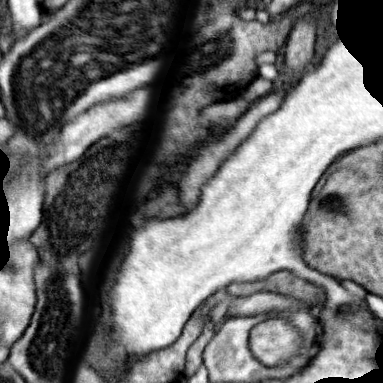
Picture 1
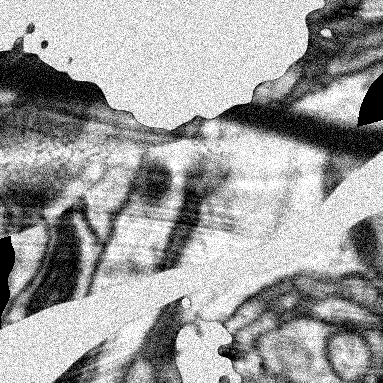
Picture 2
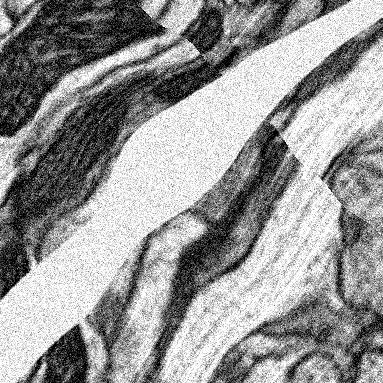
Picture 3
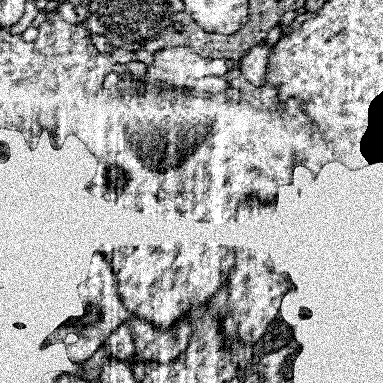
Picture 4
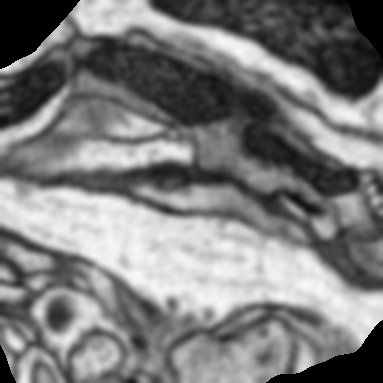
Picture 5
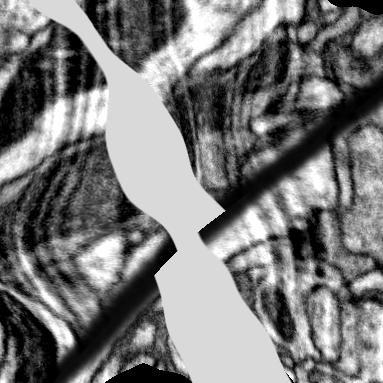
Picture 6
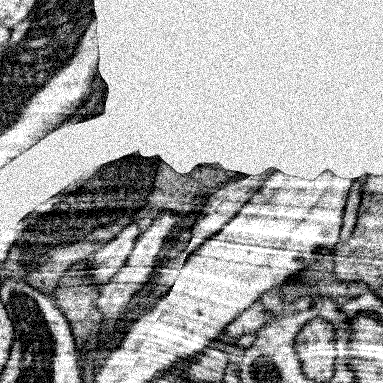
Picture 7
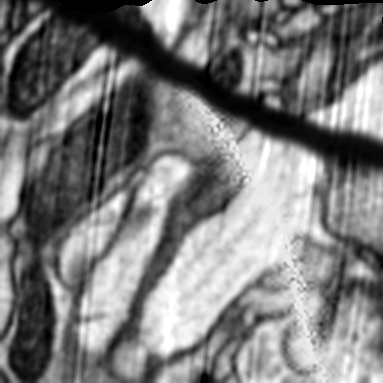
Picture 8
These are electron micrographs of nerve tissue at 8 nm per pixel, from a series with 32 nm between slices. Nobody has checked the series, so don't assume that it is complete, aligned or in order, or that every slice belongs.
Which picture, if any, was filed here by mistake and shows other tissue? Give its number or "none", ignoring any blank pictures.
4

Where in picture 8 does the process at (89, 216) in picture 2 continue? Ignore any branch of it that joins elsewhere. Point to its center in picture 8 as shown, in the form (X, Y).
(90, 238)

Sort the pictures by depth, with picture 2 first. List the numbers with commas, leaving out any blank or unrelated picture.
2, 1, 8, 3, 5, 7, 6

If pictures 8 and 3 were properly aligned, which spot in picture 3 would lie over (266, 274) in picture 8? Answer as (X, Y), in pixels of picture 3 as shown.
(266, 324)

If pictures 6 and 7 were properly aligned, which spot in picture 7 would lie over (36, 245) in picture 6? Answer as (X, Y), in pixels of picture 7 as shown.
(78, 239)

